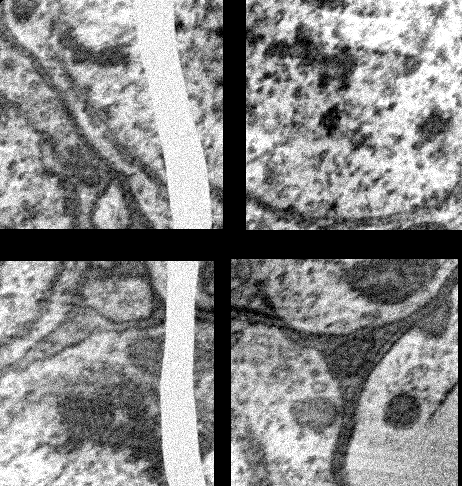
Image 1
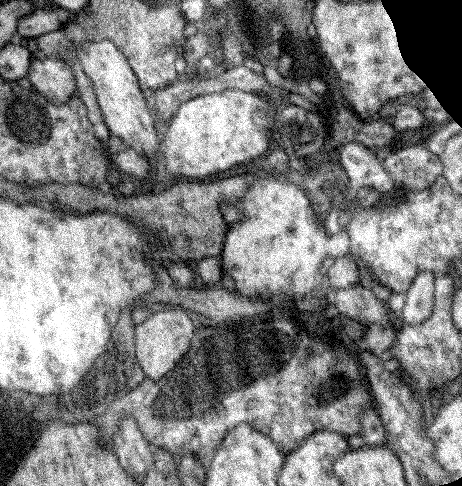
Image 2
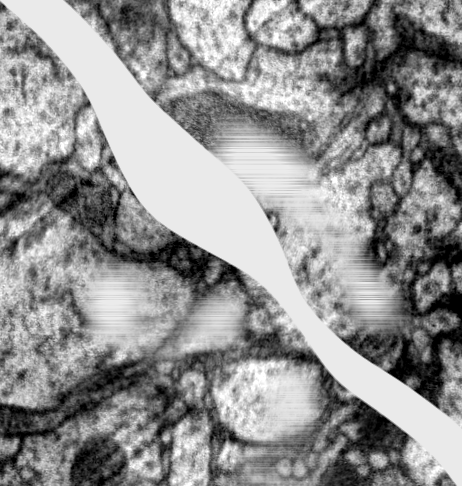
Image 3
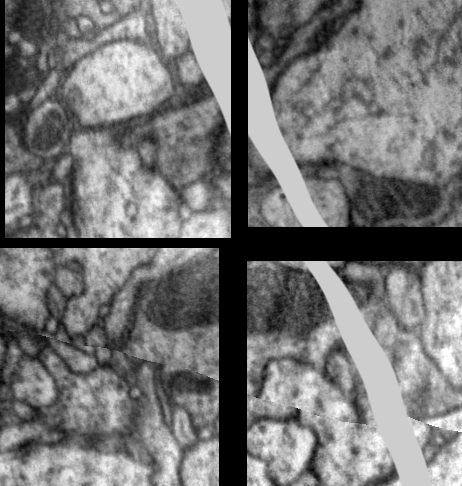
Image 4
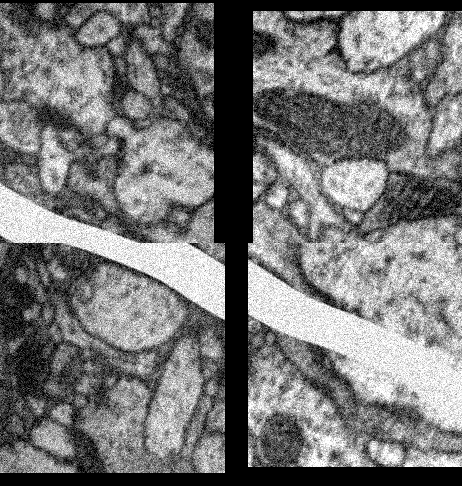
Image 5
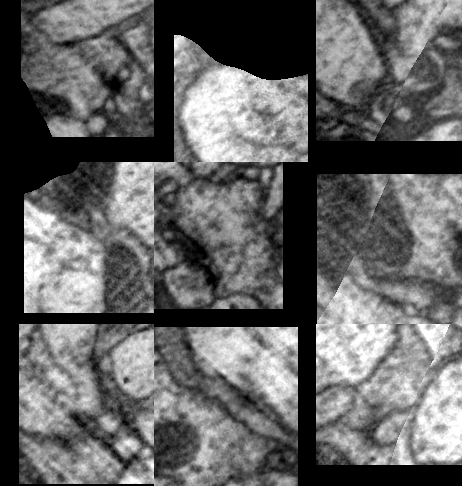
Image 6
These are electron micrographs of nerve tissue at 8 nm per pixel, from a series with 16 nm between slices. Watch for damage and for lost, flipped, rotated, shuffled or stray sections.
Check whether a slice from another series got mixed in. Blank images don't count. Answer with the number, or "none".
1

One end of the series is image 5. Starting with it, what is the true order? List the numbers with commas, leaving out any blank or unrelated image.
5, 2, 6, 4, 3

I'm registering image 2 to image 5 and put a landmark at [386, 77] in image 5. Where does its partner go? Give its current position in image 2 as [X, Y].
[210, 441]

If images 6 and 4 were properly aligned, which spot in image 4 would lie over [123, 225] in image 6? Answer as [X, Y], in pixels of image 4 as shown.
[454, 211]

